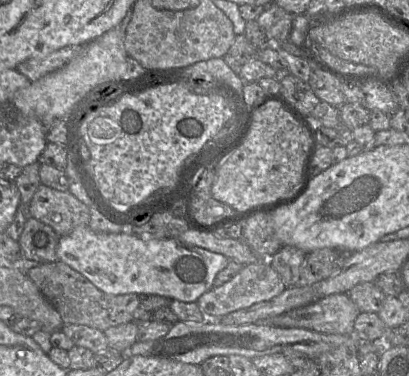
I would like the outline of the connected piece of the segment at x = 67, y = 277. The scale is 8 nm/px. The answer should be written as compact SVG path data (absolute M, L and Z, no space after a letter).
M62 261L41 263L30 268L26 274L59 312L64 325L85 325L103 332L110 327L132 321L133 313L140 306L139 295L106 294Z

